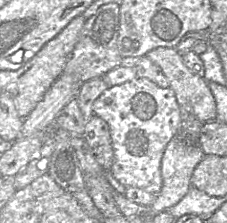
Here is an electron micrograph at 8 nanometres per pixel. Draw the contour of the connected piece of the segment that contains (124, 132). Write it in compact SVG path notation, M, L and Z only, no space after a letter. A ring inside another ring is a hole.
M136 78L106 89L93 103L93 115L102 118L109 126L114 161L110 168L113 177L125 187L135 187L158 194L162 187L161 160L169 141L180 133L181 110L174 91L161 88L147 78Z

